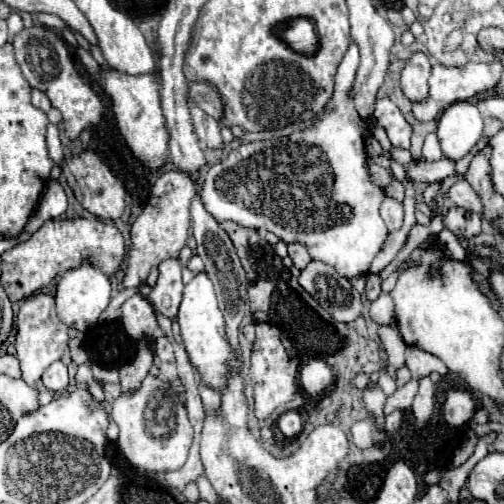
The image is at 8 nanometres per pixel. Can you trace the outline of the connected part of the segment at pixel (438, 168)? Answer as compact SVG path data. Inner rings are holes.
M443 157L435 163L409 163L407 165L407 179L413 179L415 183L425 183L425 185L431 185L431 183L439 183L439 181L445 181L447 177L453 177L457 171L455 171L455 161Z

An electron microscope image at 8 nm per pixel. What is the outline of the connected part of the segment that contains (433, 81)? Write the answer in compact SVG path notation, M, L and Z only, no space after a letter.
M499 59L491 61L491 63L479 63L479 61L471 61L467 67L457 69L457 67L443 67L443 65L435 65L431 69L431 77L429 77L429 97L423 103L413 103L413 115L419 121L431 121L435 119L441 111L445 111L449 105L457 103L457 101L467 101L487 89L493 89L499 83L499 77L503 73L503 63Z

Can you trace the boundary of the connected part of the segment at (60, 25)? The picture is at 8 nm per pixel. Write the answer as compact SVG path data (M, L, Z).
M37 13L37 21L45 27L57 27L57 31L63 31L65 29L65 23L59 19L59 17L53 17L49 13Z

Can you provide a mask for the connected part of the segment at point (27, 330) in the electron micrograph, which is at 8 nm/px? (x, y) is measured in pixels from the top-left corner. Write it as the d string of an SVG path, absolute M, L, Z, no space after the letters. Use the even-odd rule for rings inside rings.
M47 291L35 293L27 299L21 301L19 313L17 313L17 357L21 361L21 371L23 371L23 379L29 385L35 385L39 381L39 377L43 375L43 371L57 359L63 357L63 353L69 347L69 331L71 327L65 325L59 317L57 317L57 307L55 307L55 297L49 295Z

